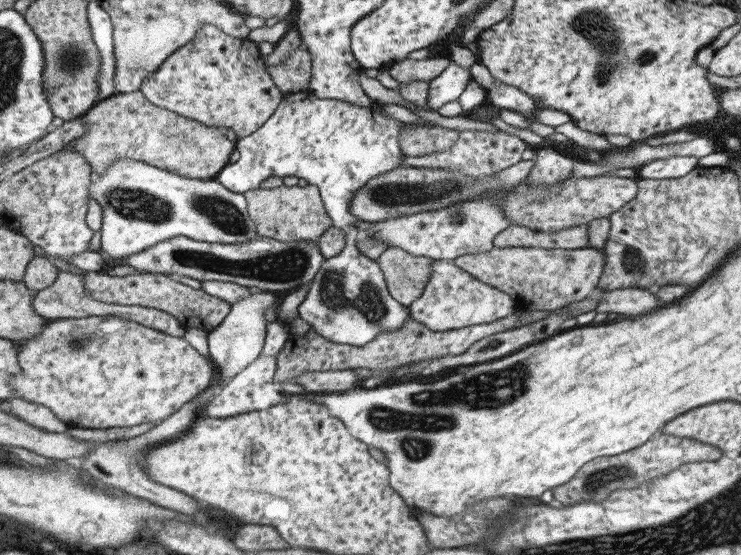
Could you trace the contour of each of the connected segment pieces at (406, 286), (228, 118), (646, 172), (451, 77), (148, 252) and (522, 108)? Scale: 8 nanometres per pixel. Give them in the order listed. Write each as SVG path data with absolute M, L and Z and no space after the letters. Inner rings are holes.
M387 247L376 261L383 273L388 294L405 307L423 293L434 262L432 258L413 256L399 247Z
M202 24L193 40L143 78L139 92L151 104L205 126L231 128L238 138L255 132L283 98L271 80L258 44L227 36L212 24Z
M670 156L669 158L661 158L652 160L637 171L638 178L663 180L671 178L681 178L690 170L697 166L698 158L694 156Z
M450 61L448 67L442 70L433 80L428 81L426 106L434 111L443 104L458 100L469 79L468 69L457 66Z
M256 235L247 242L235 244L197 242L184 236L166 238L153 246L124 256L119 266L131 266L142 273L179 274L199 282L221 281L246 286L252 291L281 292L309 285L324 261L318 245L311 240L281 242Z
M473 63L469 70L471 78L486 91L485 101L497 110L511 110L529 119L534 112L541 109L538 101L534 101L527 94L507 83L496 81L481 63Z

